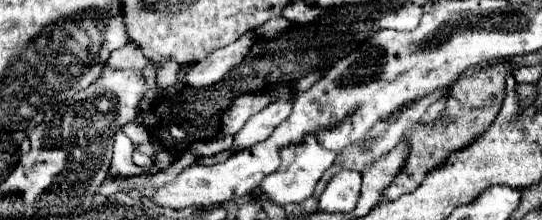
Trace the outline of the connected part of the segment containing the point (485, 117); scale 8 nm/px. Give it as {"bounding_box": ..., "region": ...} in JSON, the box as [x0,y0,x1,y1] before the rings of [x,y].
{"bounding_box":[385,65,515,201],"region":[[[495,65],[495,67],[487,67],[479,73],[473,73],[471,77],[459,77],[459,81],[453,85],[453,95],[447,101],[447,111],[443,113],[443,117],[453,119],[447,125],[435,125],[435,127],[423,127],[423,125],[413,125],[411,129],[407,129],[405,137],[411,143],[411,155],[407,159],[405,169],[395,177],[395,181],[387,187],[385,191],[385,199],[393,201],[405,193],[411,193],[413,189],[417,189],[423,181],[423,177],[443,165],[447,161],[447,157],[459,149],[465,149],[467,145],[471,145],[497,117],[503,99],[505,99],[505,77],[507,73],[511,73],[515,69],[515,65]]]}

